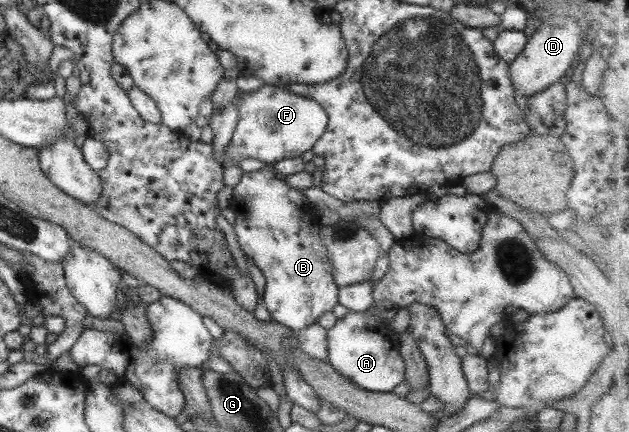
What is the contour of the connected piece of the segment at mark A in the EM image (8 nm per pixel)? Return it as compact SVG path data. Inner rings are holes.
M389 301L375 303L374 316L368 317L363 312L346 313L337 319L330 329L326 330L326 361L341 375L348 378L357 387L371 392L391 392L404 379L404 362L398 353L397 334L387 330L389 320L395 316L398 306Z

